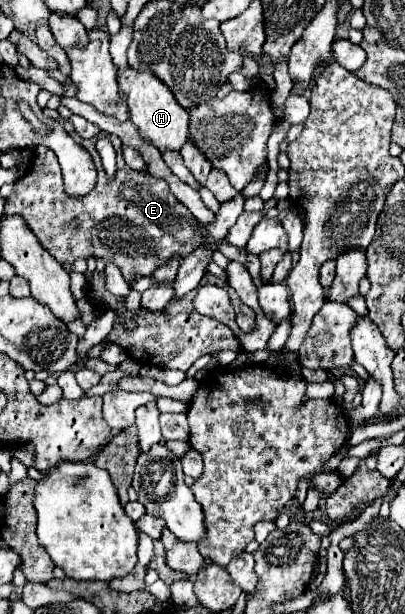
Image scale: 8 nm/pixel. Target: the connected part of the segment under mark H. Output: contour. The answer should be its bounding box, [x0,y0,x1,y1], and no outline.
[118,68,188,152]

